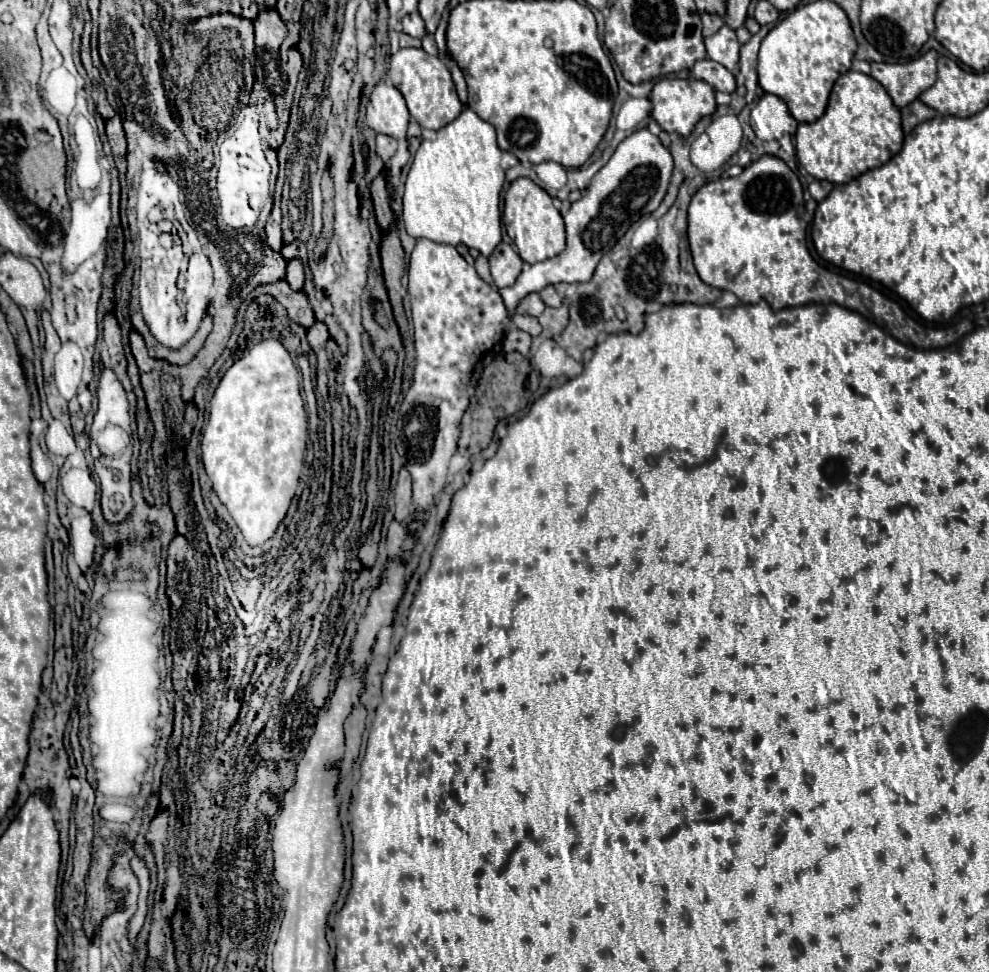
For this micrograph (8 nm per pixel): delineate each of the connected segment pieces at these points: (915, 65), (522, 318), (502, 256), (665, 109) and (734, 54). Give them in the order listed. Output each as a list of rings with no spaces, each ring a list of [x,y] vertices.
[[[931,49],[907,63],[871,63],[871,77],[887,89],[897,107],[905,107],[935,83],[937,51]]]
[[[513,315],[513,325],[521,331],[527,331],[529,335],[537,337],[541,333],[541,327],[539,327],[539,321],[537,317],[531,317],[531,315]]]
[[[499,243],[495,247],[495,251],[489,255],[489,267],[491,267],[493,285],[497,289],[503,289],[503,287],[511,287],[515,283],[515,279],[519,277],[521,269],[523,269],[523,261],[511,245]]]
[[[689,77],[689,79],[661,79],[655,83],[649,99],[653,103],[653,117],[657,119],[661,129],[667,133],[683,135],[683,137],[687,137],[695,129],[695,125],[701,117],[711,115],[717,107],[715,89],[709,83],[703,83],[693,77]]]
[[[723,25],[715,35],[705,39],[705,47],[707,47],[707,55],[711,61],[721,63],[725,69],[733,69],[735,63],[739,61],[739,41],[733,29],[729,29],[727,25]]]

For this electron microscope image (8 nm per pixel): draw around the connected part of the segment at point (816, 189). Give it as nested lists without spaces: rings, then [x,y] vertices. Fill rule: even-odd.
[[[813,181],[813,183],[809,185],[809,193],[811,193],[811,197],[813,197],[815,201],[823,201],[823,199],[829,195],[831,189],[833,189],[833,185],[831,185],[829,181]]]

